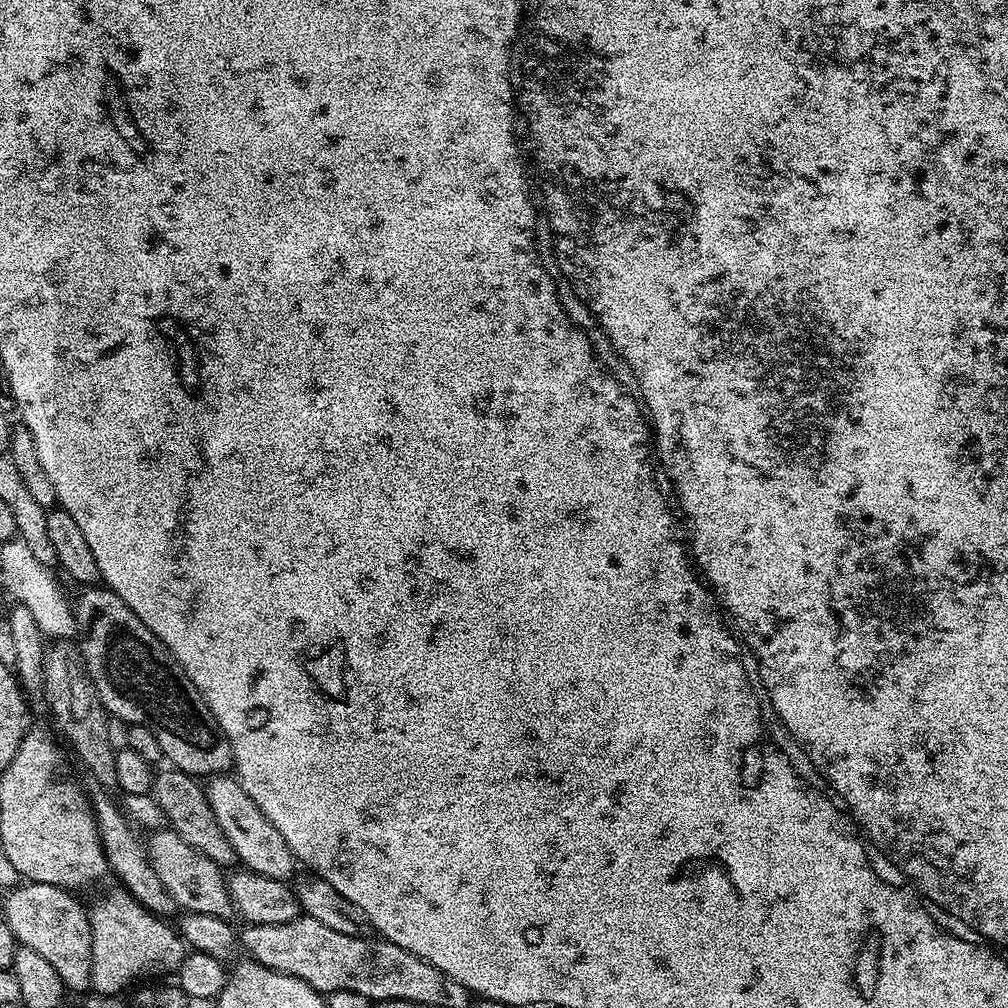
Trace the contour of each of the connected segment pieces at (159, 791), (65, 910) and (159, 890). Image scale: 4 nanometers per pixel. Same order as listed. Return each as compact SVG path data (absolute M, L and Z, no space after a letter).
M168 766L165 769L165 772L157 771L153 775L150 794L156 799L160 815L166 821L167 827L176 832L182 842L190 842L194 850L202 850L202 854L220 865L221 869L231 869L237 863L236 851L234 846L230 846L230 838L222 834L222 826L218 826L218 818L214 818L214 810L210 810L208 794L201 781L186 772L178 771L177 768Z
M21 883L11 889L4 900L3 920L10 926L10 930L16 935L17 945L29 948L42 954L50 966L62 978L65 989L69 993L87 993L92 987L92 917L87 907L80 905L79 895L73 894L67 888L59 888L53 884Z
M89 779L86 784L86 795L89 804L92 805L92 813L98 826L98 838L102 842L104 857L108 863L111 875L120 879L119 887L133 896L137 902L144 905L149 912L155 912L162 918L171 917L171 912L177 911L177 906L170 898L166 886L158 879L158 874L154 874L154 868L148 861L148 852L143 839L136 837L137 829L131 820L121 810L121 807L112 802L109 789L103 788L97 780Z

